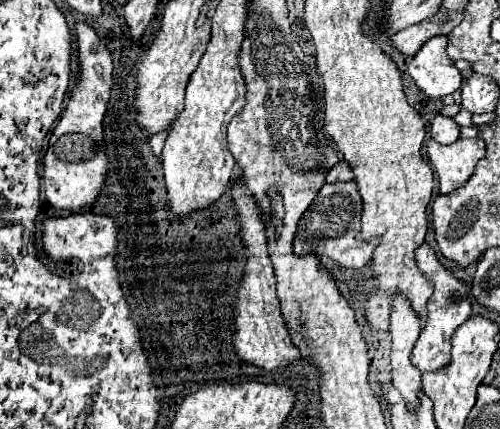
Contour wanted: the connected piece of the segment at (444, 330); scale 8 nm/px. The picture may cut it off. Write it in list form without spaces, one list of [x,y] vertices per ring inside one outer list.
[[[423,243],[417,249],[417,263],[419,263],[419,269],[423,271],[423,275],[427,275],[433,283],[433,295],[429,299],[429,323],[421,331],[419,341],[415,343],[415,347],[411,351],[413,367],[417,367],[421,373],[425,373],[425,371],[439,371],[439,369],[447,367],[447,363],[451,361],[451,335],[455,333],[455,329],[459,325],[463,325],[471,317],[471,295],[467,293],[469,287],[463,285],[461,281],[457,281],[453,277],[453,273],[449,273],[443,267],[443,263],[437,259],[437,255],[429,249],[427,243]]]

